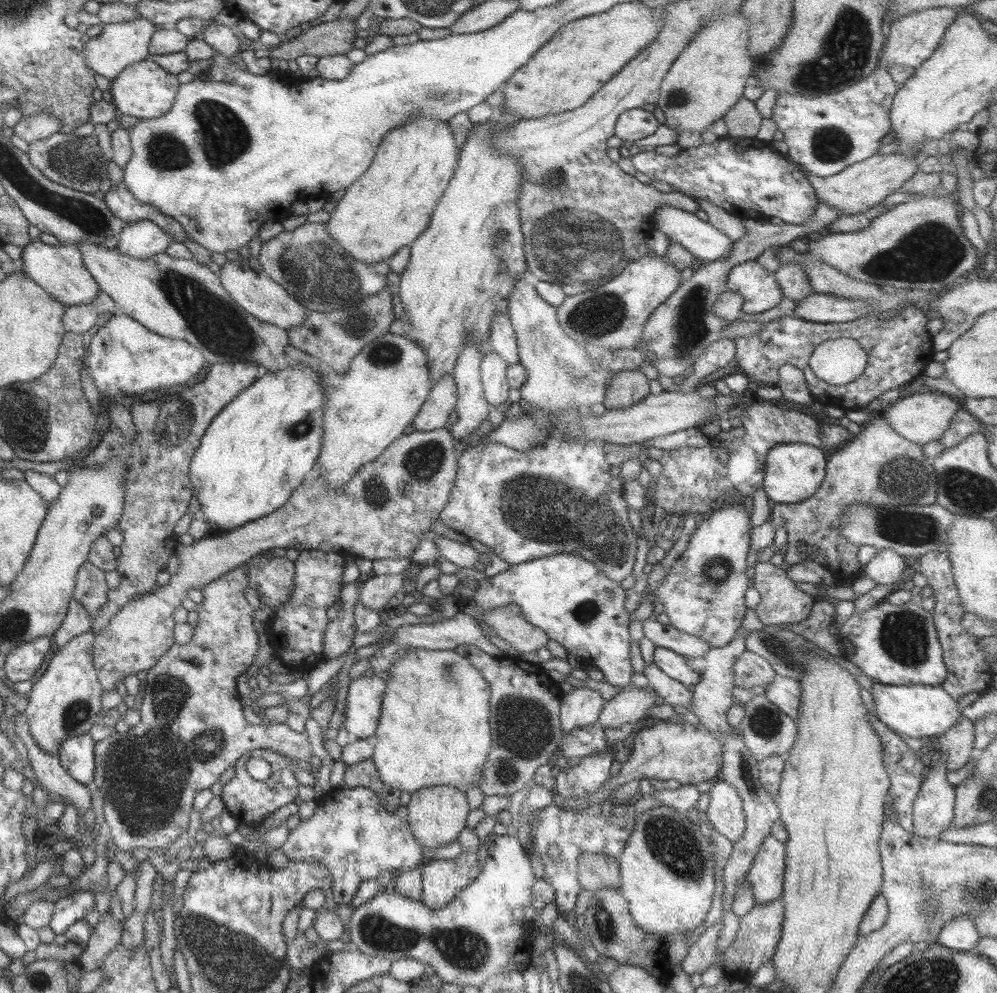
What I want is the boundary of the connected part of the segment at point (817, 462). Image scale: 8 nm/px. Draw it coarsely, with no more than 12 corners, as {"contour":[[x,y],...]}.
{"contour":[[779,443],[767,451],[761,490],[799,503],[825,475],[821,448]]}

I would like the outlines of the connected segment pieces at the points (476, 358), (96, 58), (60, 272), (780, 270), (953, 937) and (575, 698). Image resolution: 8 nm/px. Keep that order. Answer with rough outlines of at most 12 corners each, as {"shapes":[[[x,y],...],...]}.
{"shapes":[[[471,341],[455,359],[457,420],[451,438],[469,436],[487,417]],[[145,18],[103,25],[84,44],[85,65],[110,82],[147,58]],[[75,245],[18,248],[25,277],[62,306],[88,304],[97,284]],[[781,263],[773,276],[781,298],[799,302],[812,292],[805,271]],[[959,915],[945,922],[935,944],[972,952],[979,937],[973,920]],[[585,685],[561,697],[561,732],[595,723],[604,702]]]}

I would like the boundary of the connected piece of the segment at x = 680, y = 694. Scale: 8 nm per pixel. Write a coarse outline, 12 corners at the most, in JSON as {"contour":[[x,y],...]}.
{"contour":[[644,664],[647,686],[665,703],[689,709],[691,691]]}

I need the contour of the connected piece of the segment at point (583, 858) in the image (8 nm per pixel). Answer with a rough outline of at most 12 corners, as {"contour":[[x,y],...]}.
{"contour":[[581,854],[575,866],[581,891],[618,890],[618,861]]}

